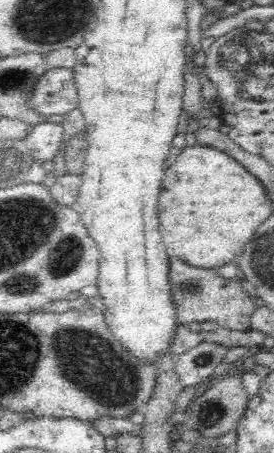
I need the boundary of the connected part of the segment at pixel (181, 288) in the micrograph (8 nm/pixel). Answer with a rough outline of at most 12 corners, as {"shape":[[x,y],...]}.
{"shape":[[169,259],[177,321],[243,331],[256,308],[241,275]]}

